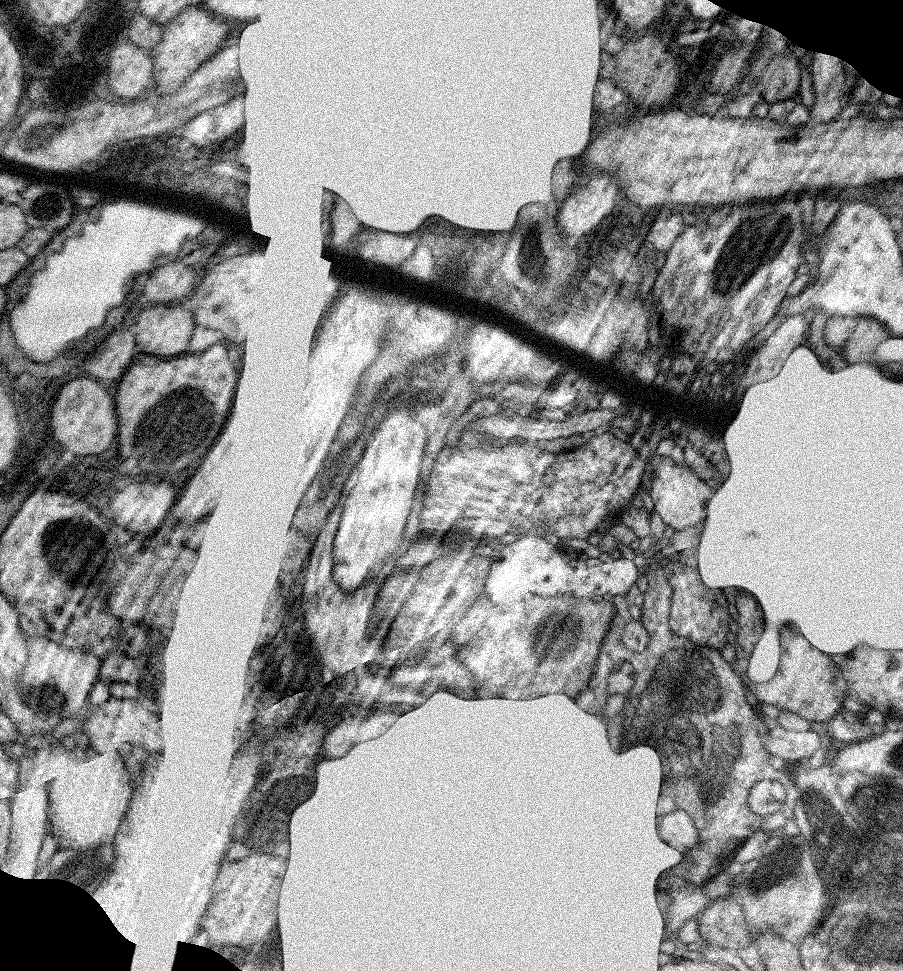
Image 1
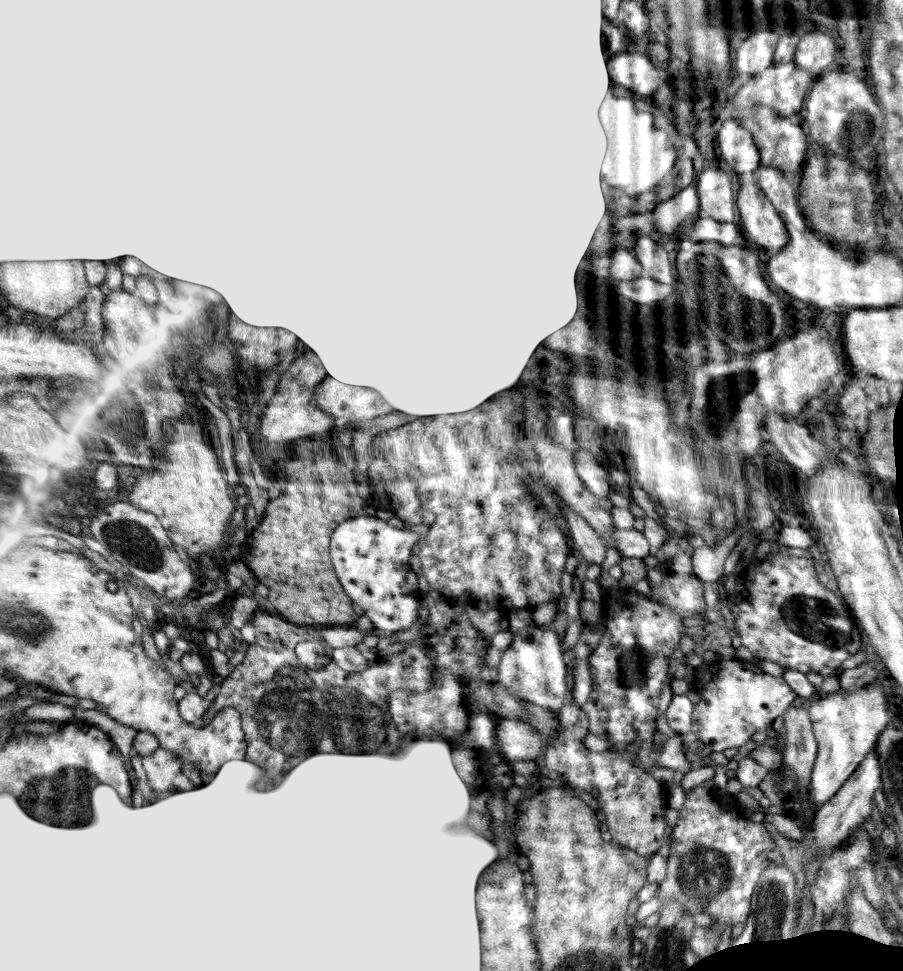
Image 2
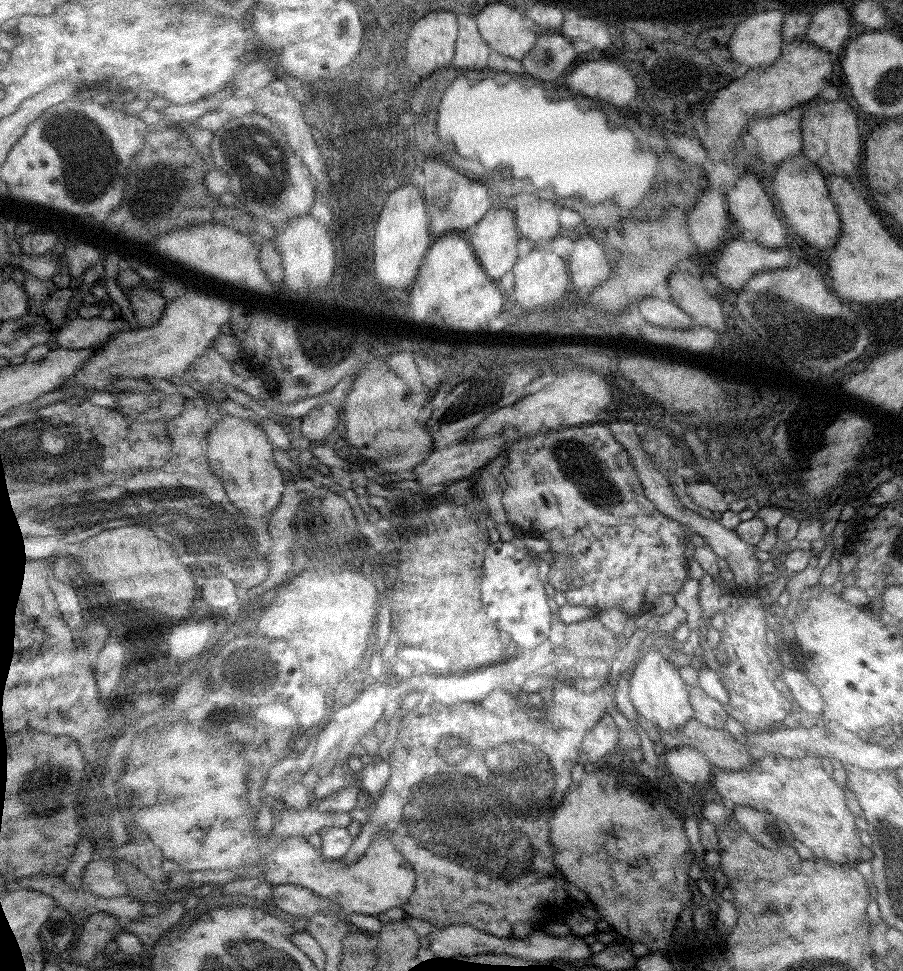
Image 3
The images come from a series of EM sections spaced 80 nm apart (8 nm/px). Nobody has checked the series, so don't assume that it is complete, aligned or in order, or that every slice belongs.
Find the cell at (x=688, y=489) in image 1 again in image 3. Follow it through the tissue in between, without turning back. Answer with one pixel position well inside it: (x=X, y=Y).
(x=658, y=692)

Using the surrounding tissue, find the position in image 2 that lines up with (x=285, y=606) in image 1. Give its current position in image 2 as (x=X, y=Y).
(x=276, y=348)

